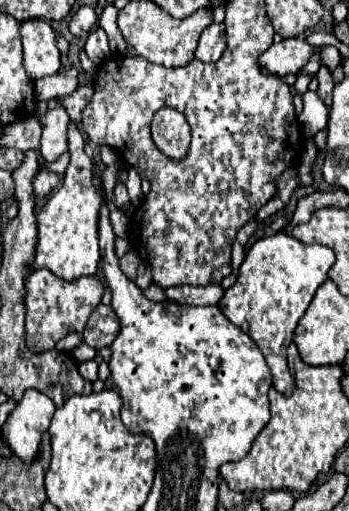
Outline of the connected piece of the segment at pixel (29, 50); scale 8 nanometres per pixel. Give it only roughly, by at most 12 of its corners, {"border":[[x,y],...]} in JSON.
{"border":[[47,21],[21,23],[23,65],[35,81],[61,71]]}

